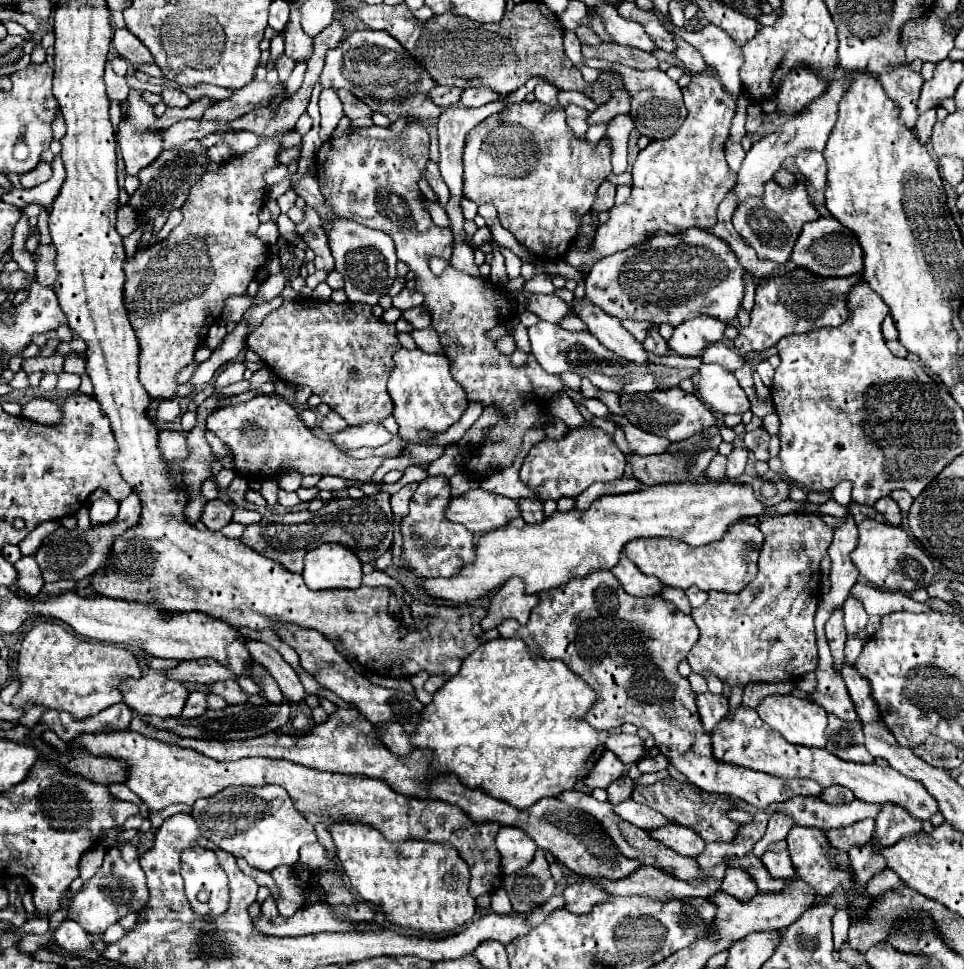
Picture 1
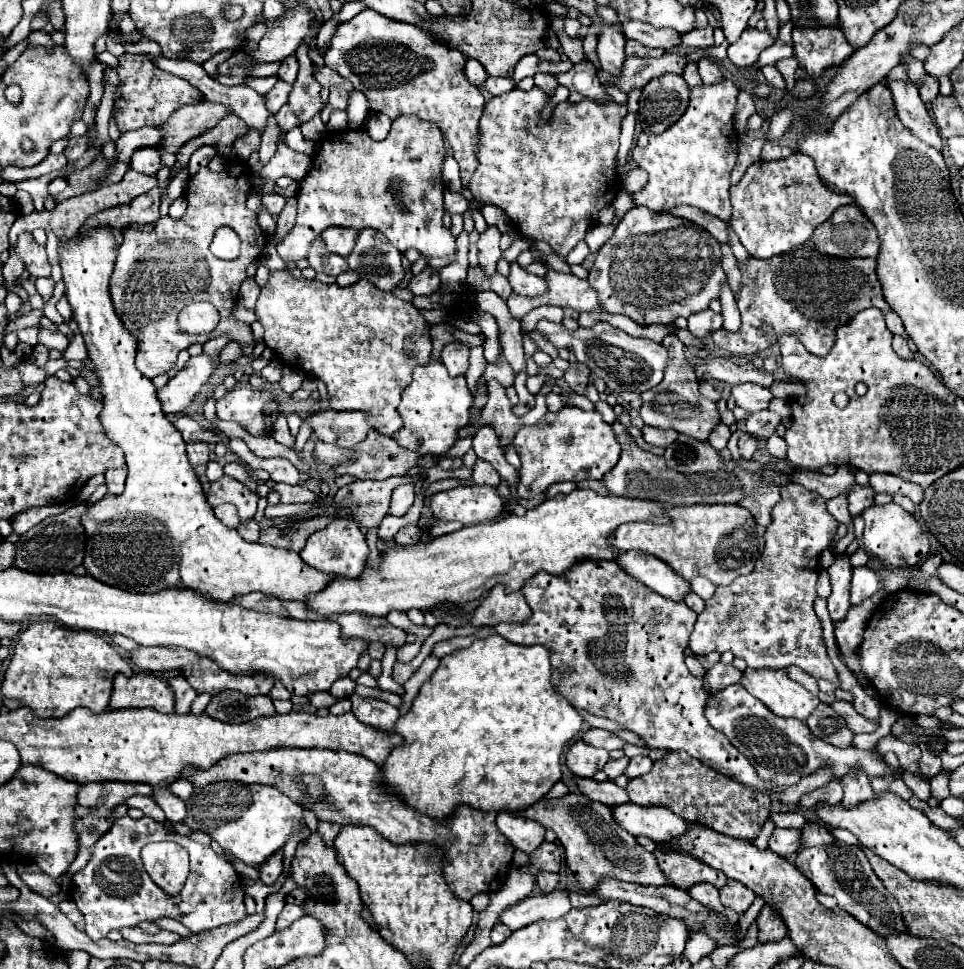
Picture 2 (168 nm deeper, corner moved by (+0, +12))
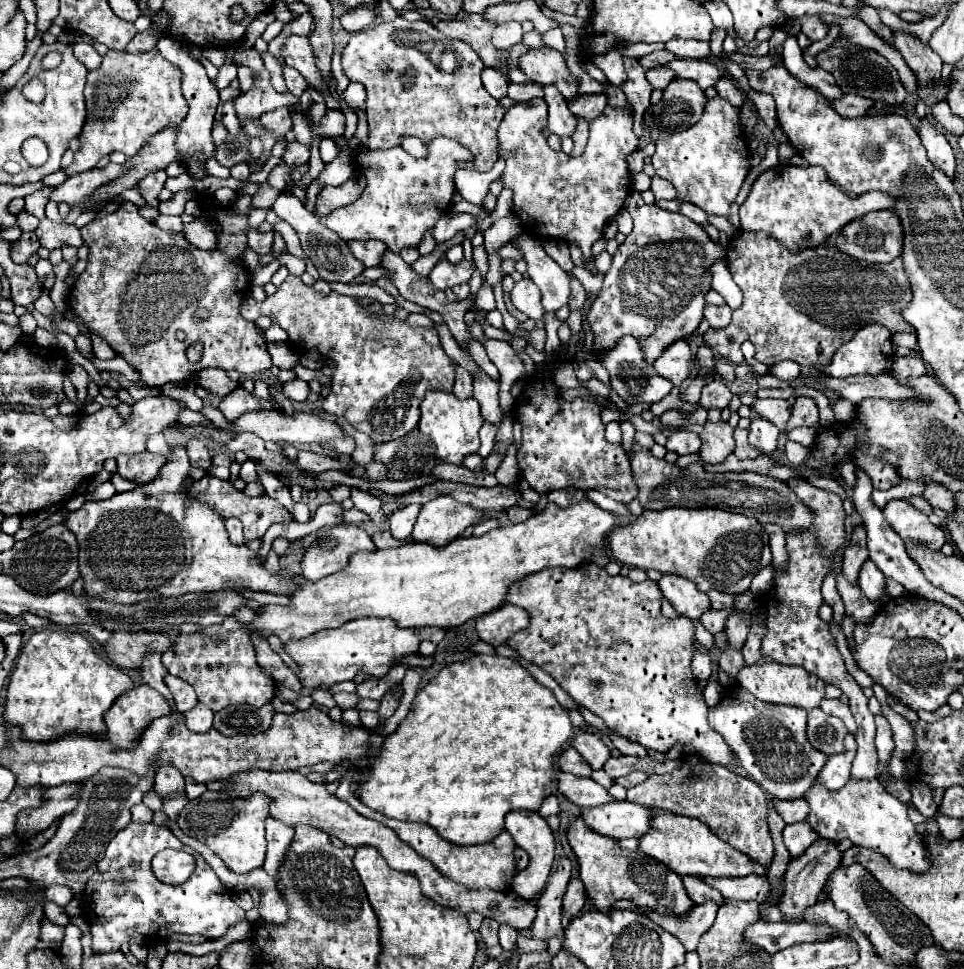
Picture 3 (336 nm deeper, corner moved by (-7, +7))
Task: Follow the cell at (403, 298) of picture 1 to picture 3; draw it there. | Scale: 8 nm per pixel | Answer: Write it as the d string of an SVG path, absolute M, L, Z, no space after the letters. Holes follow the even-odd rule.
M447 259L445 261L439 261L433 271L429 273L429 281L433 283L435 289L449 289L449 287L455 287L455 285L461 285L461 283L467 283L471 279L471 273L473 273L475 265L473 261L461 261L457 265L449 263Z

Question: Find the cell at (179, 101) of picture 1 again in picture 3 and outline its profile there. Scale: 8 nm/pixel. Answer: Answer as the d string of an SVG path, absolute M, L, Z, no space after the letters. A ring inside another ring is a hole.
M157 49L141 55L109 51L101 67L87 75L85 101L87 121L83 129L83 151L77 151L73 165L63 169L67 177L93 169L103 155L113 151L133 157L149 137L169 125L179 125L187 115L187 101L181 93L181 69L165 61Z

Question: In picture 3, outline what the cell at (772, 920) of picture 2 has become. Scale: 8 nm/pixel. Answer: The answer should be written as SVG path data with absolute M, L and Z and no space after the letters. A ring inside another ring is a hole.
M817 839L801 857L795 857L789 863L789 869L785 873L785 891L781 895L779 901L779 909L783 913L785 923L801 923L803 921L803 913L807 907L817 903L817 895L821 893L829 873L841 863L841 853L837 851L837 847L831 841L825 839Z

